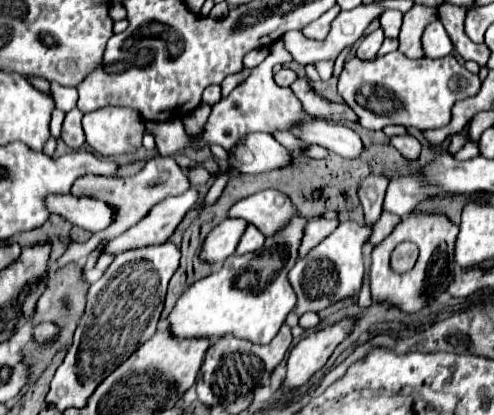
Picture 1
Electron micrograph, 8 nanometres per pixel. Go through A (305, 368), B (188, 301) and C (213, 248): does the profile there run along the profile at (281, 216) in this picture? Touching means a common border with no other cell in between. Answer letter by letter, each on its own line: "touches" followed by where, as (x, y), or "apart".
A: apart
B: touches (283, 227)
C: touches (238, 217)

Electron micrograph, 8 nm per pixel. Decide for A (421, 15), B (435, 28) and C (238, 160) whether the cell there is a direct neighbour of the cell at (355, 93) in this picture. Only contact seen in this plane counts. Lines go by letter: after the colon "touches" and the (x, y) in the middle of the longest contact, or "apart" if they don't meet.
A: touches (409, 56)
B: touches (437, 57)
C: apart

